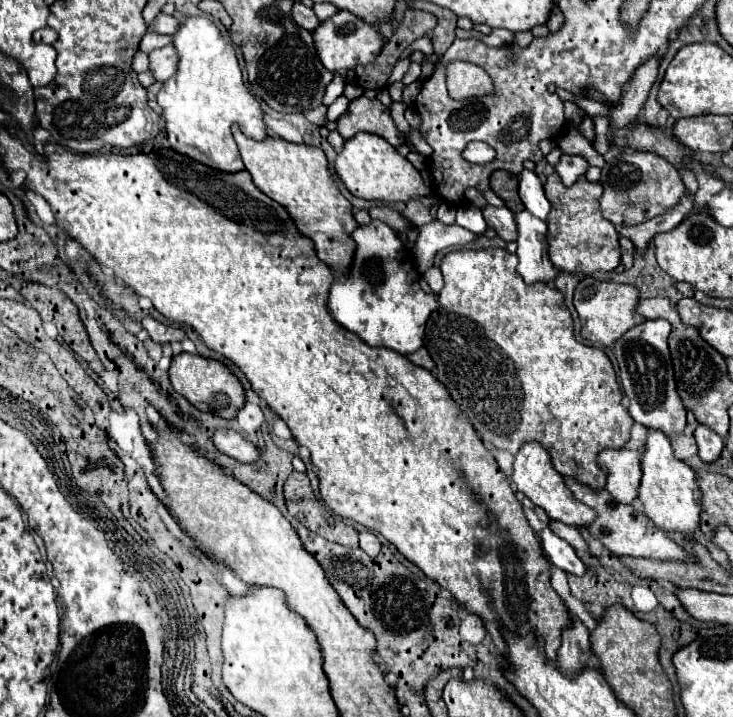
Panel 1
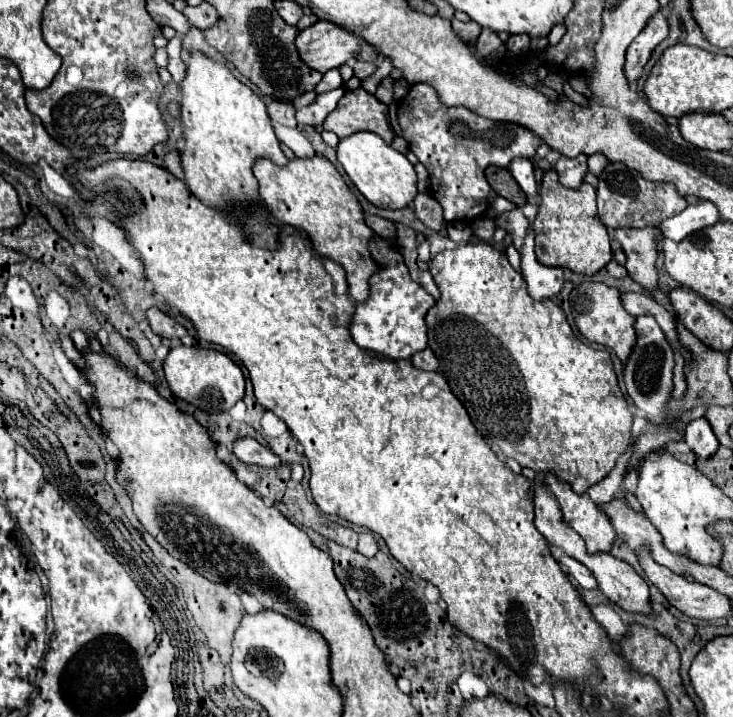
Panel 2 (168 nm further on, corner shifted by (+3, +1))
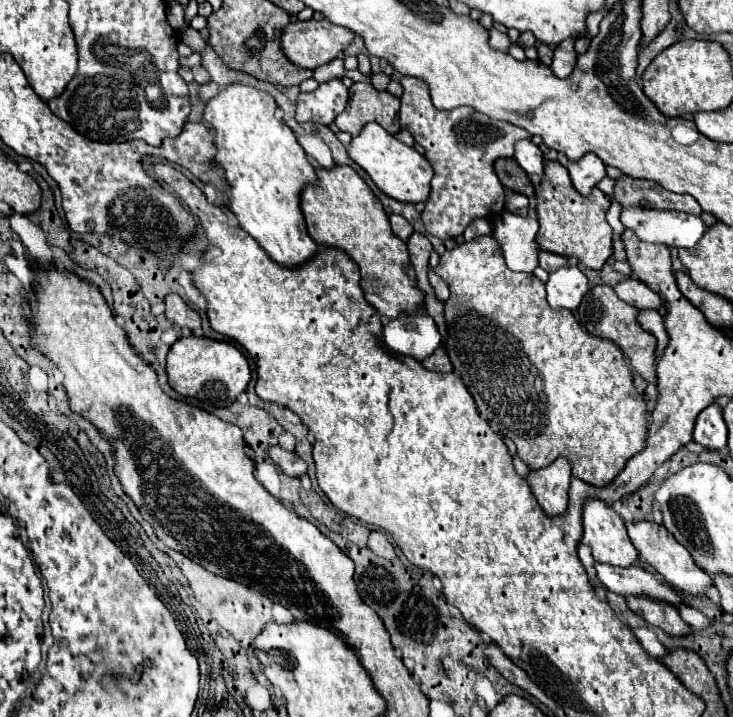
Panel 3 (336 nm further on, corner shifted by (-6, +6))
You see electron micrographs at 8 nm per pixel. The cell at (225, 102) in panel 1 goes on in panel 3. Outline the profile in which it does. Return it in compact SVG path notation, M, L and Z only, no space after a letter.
M229 84L221 88L219 94L205 104L203 118L205 124L215 130L217 154L213 160L213 168L221 168L225 174L225 182L229 188L227 210L235 216L241 230L253 236L275 262L281 262L283 266L297 266L299 262L309 260L317 252L317 244L309 238L299 208L299 194L309 182L315 180L315 170L309 164L305 150L295 140L293 130L283 120L279 120L275 112L275 98L267 92L261 92L245 84Z

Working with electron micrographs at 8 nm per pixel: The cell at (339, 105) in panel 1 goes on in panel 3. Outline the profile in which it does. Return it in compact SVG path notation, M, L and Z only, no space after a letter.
M341 80L323 82L315 92L299 94L297 120L329 126L335 120L335 116L343 112L347 98L349 98L349 92Z

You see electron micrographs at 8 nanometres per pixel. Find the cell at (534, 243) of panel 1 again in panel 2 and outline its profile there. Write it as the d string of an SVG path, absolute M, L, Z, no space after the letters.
M532 229L528 231L524 247L522 247L522 271L528 283L528 293L536 301L556 297L566 283L562 267L546 267L538 263L534 255L534 231Z

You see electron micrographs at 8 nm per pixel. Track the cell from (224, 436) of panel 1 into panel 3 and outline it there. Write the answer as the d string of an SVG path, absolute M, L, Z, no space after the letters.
M271 446L267 450L269 458L281 466L281 470L287 474L287 476L301 476L303 472L307 472L307 464L295 454L295 452L287 452L283 450L281 446Z

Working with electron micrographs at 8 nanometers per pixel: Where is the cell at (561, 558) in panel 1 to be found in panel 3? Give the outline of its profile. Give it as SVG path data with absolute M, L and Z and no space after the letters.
M595 562L593 564L597 570L597 578L601 584L605 584L611 592L615 594L635 594L635 596L651 596L657 600L663 600L667 604L679 606L681 598L675 594L675 590L659 580L655 580L649 572L645 572L643 568L621 568L621 566L609 566L609 564L601 564Z

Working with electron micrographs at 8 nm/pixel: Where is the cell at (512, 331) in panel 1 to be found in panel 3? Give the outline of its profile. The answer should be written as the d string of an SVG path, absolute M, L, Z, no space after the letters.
M479 236L479 238L471 240L471 242L457 244L453 250L447 250L441 256L435 272L449 284L449 290L451 290L451 296L445 302L445 320L447 320L447 334L449 334L447 342L445 342L445 348L447 348L447 354L451 358L455 374L461 376L461 380L467 386L469 394L475 398L479 414L491 424L491 428L499 436L511 438L515 442L517 456L529 468L549 466L555 458L563 456L571 464L571 474L577 476L579 480L583 480L587 484L593 484L593 486L609 484L623 470L627 460L645 448L645 438L647 438L647 420L645 420L647 408L645 408L645 400L633 386L633 376L631 376L631 370L629 370L629 366L627 366L627 362L623 358L623 352L613 342L597 338L597 336L591 336L589 332L585 332L577 324L577 320L573 318L571 310L553 310L545 300L545 284L533 274L509 270L505 266L505 260L503 260L501 246L497 246L497 240L493 236Z

